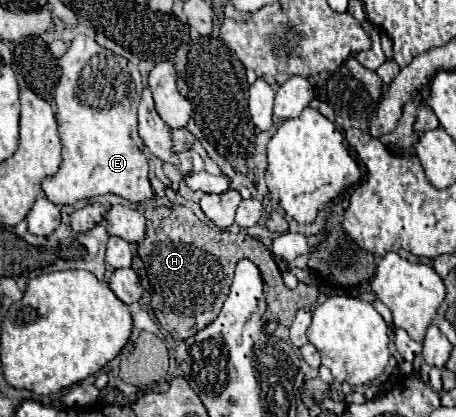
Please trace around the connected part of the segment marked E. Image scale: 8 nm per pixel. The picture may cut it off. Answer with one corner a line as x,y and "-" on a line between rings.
77,34
67,52
59,58
61,78
55,88
57,102
57,124
61,138
61,166
53,176
47,176
41,186
45,196
57,204
73,204
83,198
93,198
101,194
117,194
129,202
145,202
153,196
149,178
147,178
147,158
141,150
143,142
137,134
137,104
141,98
141,76
135,64
123,56
113,54
111,50
99,46
93,38

